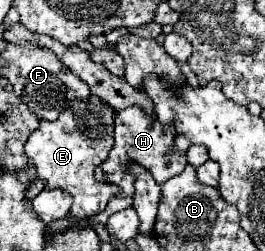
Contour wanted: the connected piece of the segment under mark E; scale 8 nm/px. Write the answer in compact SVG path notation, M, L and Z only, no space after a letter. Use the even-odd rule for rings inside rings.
M95 97L91 103L75 103L73 111L63 111L59 121L41 121L39 127L31 133L25 143L25 153L37 169L37 177L45 183L47 189L65 189L73 195L73 205L67 215L71 221L81 221L103 211L109 199L119 193L119 187L99 183L93 177L93 171L103 163L113 147L113 111L103 107ZM101 129L111 129L103 139L93 139L87 133L103 133Z

